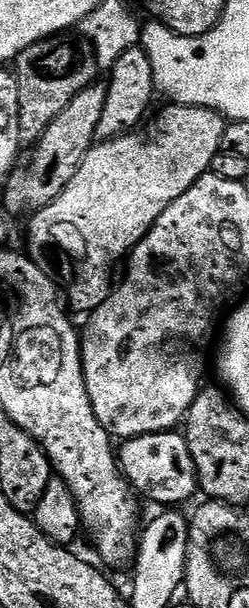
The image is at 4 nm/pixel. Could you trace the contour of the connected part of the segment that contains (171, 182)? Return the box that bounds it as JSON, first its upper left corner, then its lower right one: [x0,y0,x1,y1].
[27,103,226,315]

